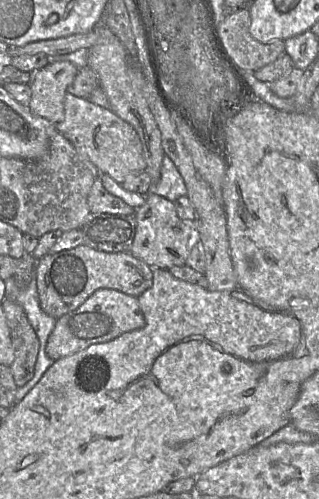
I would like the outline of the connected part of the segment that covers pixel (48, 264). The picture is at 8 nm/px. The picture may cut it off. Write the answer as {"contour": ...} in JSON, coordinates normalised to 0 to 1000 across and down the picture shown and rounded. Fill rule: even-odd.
{"contour":[[[263,489],[135,513],[113,523],[110,551],[125,613],[176,639],[241,619],[313,577],[364,579],[433,595],[480,567],[480,537],[411,507],[339,507]]]}

